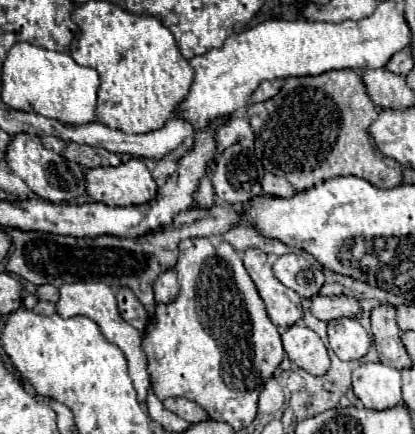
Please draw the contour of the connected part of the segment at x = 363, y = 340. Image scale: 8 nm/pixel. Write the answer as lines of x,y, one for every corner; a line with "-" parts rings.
354,318
328,322
328,340
330,348
340,360
358,360
368,352
372,344
370,334

